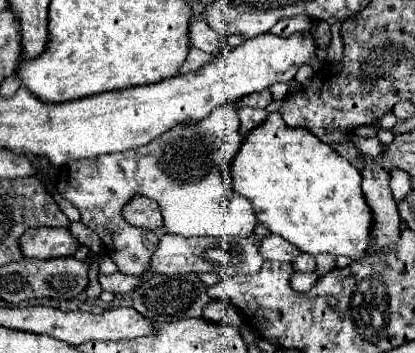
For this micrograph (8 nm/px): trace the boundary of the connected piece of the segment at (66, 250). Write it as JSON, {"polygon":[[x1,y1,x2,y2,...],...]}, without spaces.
{"polygon":[[30,228,20,238,20,250,24,258,64,258,72,256,78,248,78,240,68,228]]}

